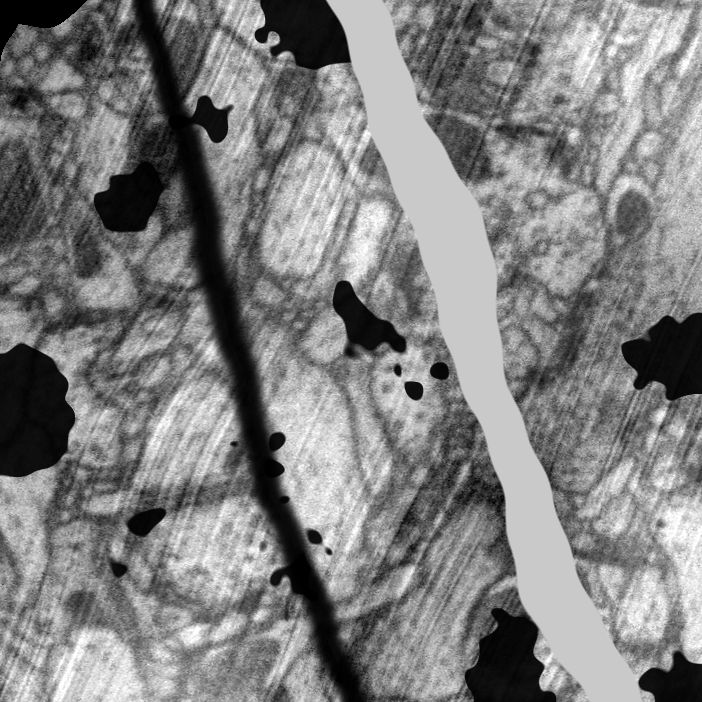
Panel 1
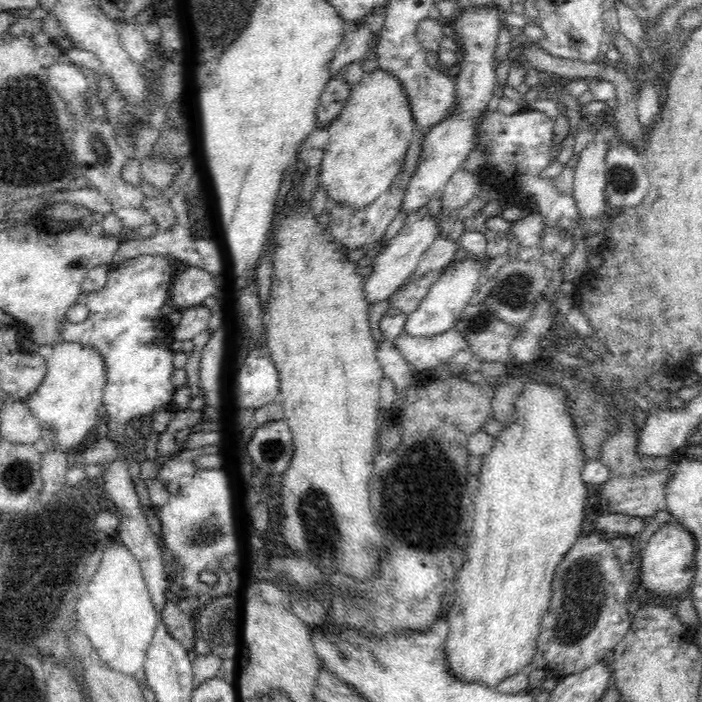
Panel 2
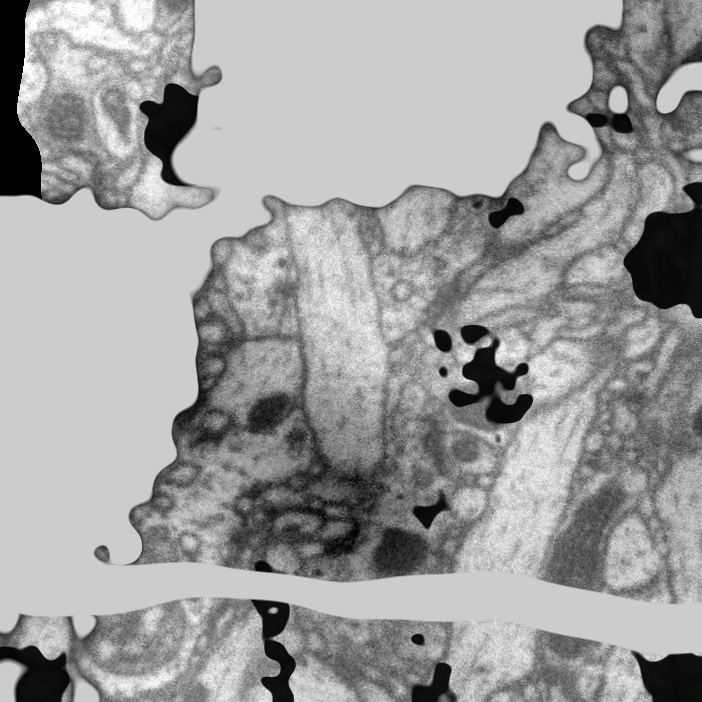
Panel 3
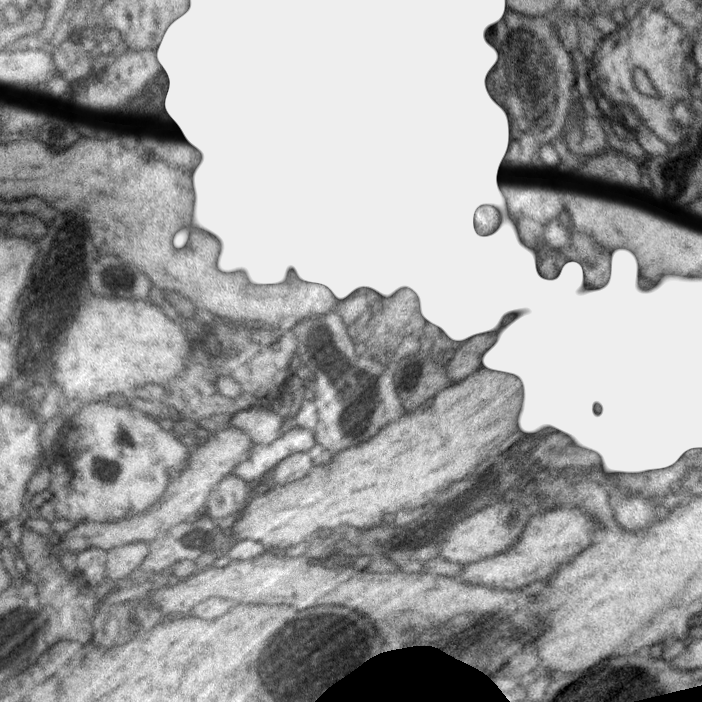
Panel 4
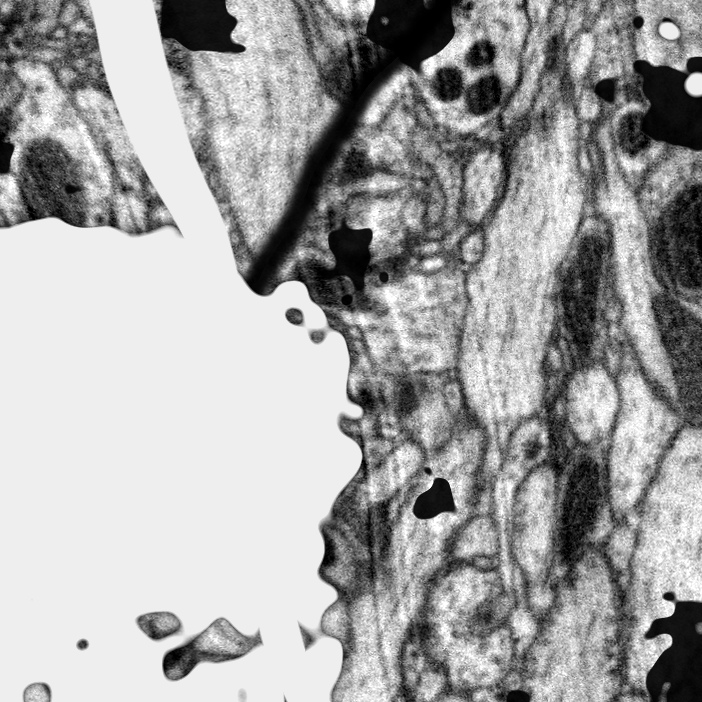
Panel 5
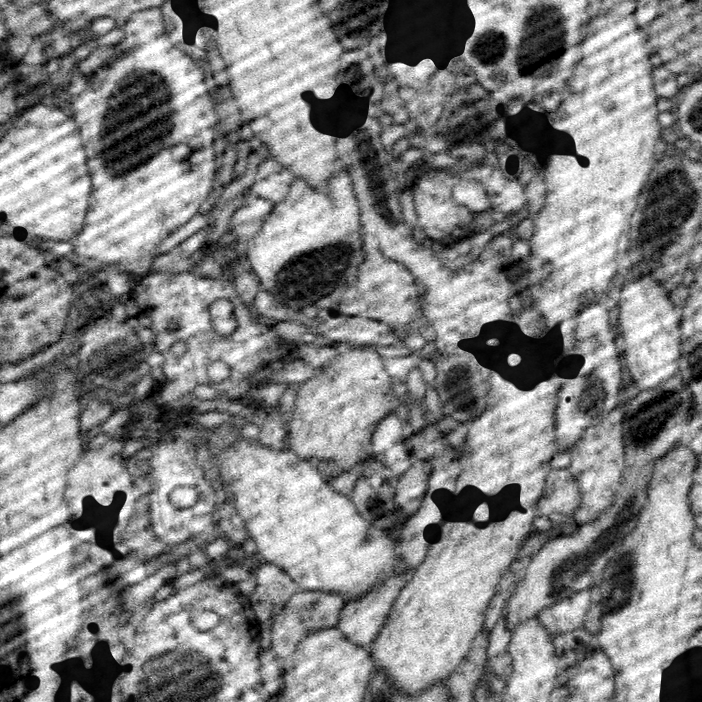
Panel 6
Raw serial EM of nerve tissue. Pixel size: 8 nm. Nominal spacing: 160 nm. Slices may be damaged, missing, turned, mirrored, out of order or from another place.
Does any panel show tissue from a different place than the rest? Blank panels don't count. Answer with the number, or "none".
none

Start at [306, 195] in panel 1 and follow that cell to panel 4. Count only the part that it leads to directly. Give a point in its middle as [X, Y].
[116, 344]

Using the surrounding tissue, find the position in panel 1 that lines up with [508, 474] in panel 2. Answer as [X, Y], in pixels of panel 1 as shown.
[468, 499]

